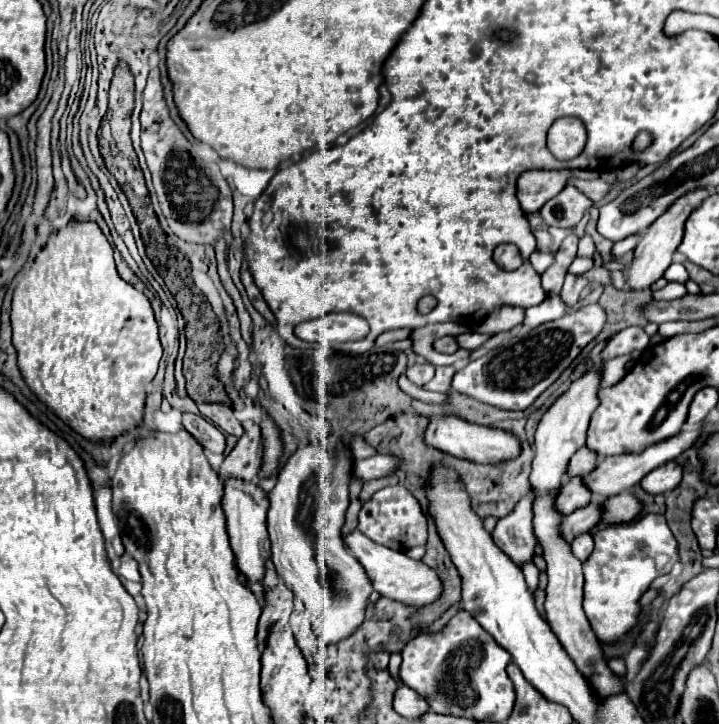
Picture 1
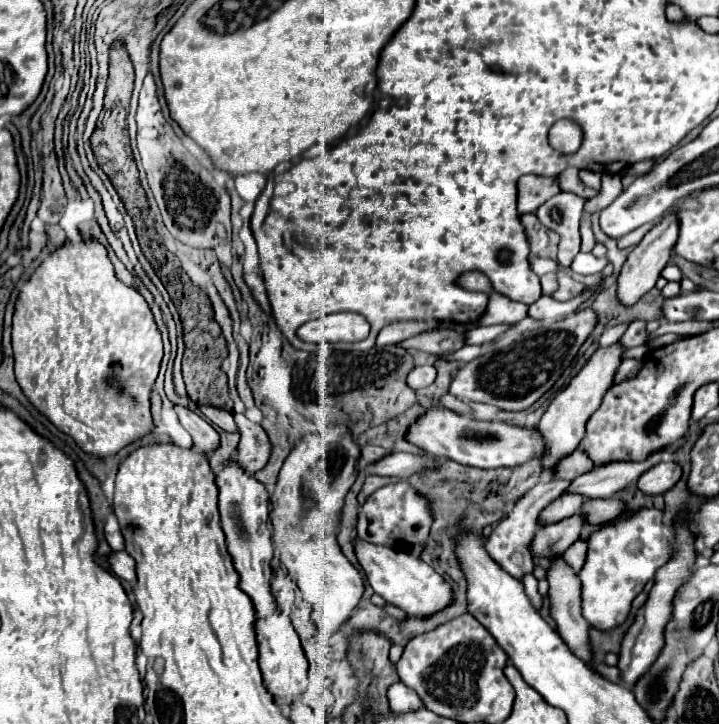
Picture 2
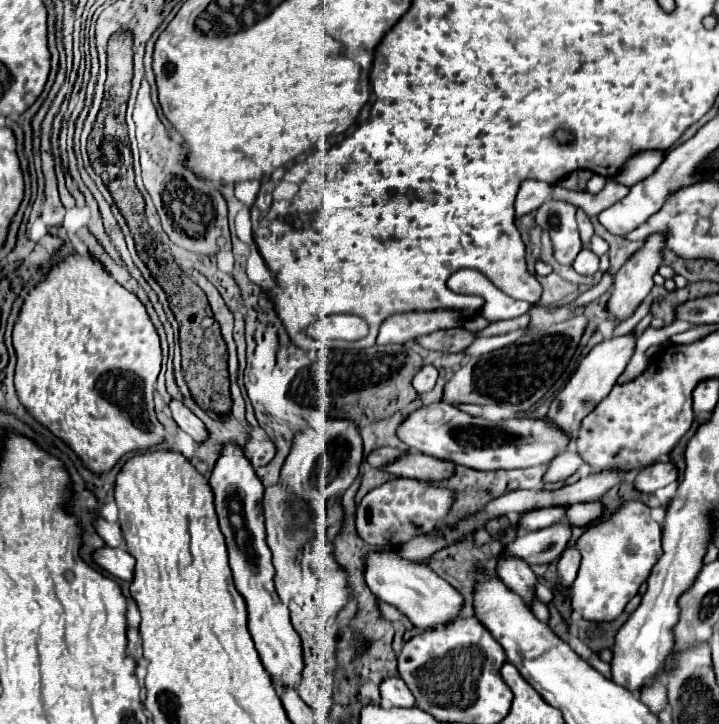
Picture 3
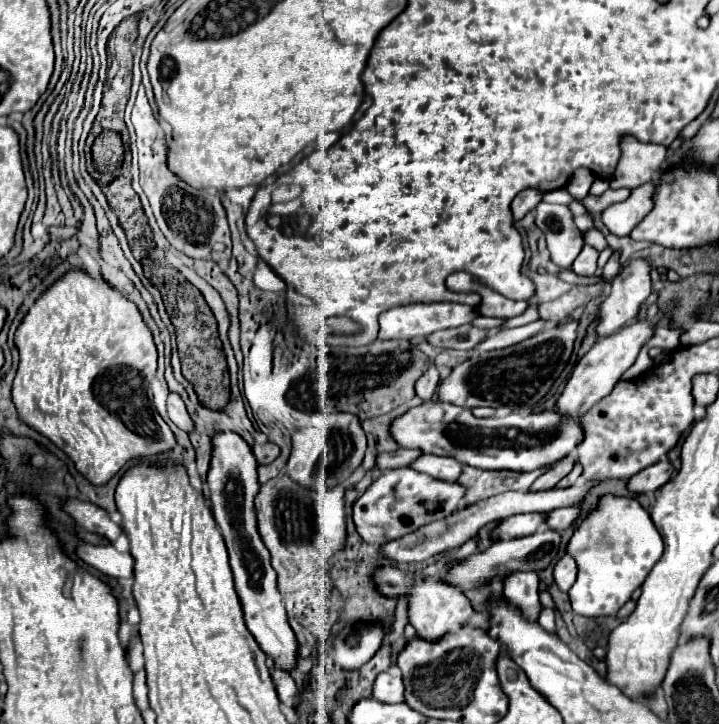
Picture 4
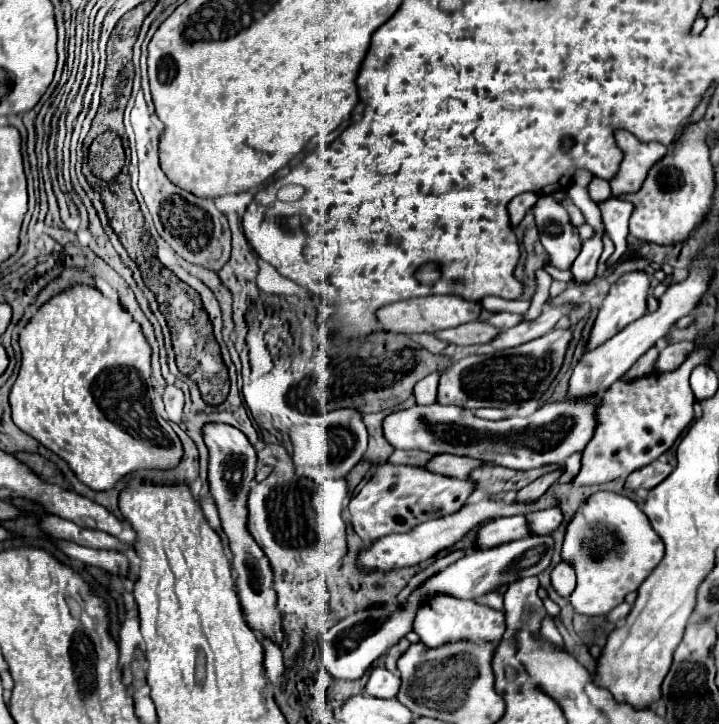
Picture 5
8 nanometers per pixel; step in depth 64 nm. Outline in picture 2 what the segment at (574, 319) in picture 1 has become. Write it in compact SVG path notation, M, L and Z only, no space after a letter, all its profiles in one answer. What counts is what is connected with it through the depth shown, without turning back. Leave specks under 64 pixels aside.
M592 308L578 310L558 322L540 324L536 330L518 336L508 348L474 358L472 362L464 364L450 384L450 394L464 402L484 402L498 406L500 410L526 410L544 392L548 392L552 384L560 378L564 368L570 366L596 324L598 316Z

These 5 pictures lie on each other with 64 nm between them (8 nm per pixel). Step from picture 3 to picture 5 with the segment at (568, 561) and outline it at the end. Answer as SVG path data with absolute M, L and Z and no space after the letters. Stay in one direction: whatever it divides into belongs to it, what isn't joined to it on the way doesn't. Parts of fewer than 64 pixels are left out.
M560 562L554 570L552 570L552 586L556 588L556 592L560 596L570 596L570 592L576 586L576 574L574 574L574 566L570 562Z

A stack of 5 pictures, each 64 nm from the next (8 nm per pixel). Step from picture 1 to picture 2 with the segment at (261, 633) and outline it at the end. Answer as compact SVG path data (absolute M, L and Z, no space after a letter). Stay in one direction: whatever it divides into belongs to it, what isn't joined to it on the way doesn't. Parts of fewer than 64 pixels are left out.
M278 566L276 578L272 580L272 596L276 600L278 610L290 610L294 602L294 592L296 592L296 586L292 584L292 580L288 580L288 576L284 576L284 568Z

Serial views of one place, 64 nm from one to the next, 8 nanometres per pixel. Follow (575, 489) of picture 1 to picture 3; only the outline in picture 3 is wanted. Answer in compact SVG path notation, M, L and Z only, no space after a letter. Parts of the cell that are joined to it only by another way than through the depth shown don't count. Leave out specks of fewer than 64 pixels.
M548 506L548 508L538 508L532 510L524 516L518 518L518 526L524 530L540 530L546 528L550 524L556 524L560 520L564 520L568 506Z

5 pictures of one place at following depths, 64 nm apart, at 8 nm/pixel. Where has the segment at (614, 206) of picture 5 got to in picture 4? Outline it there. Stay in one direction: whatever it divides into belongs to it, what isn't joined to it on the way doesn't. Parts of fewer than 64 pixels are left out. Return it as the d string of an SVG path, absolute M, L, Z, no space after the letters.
M654 182L640 184L624 202L612 204L602 212L604 226L616 236L628 236L654 208L654 194L656 194Z

